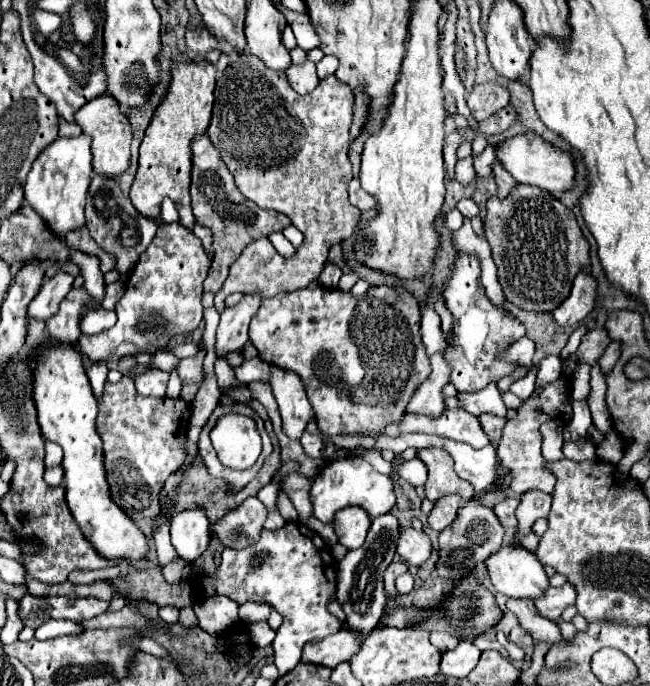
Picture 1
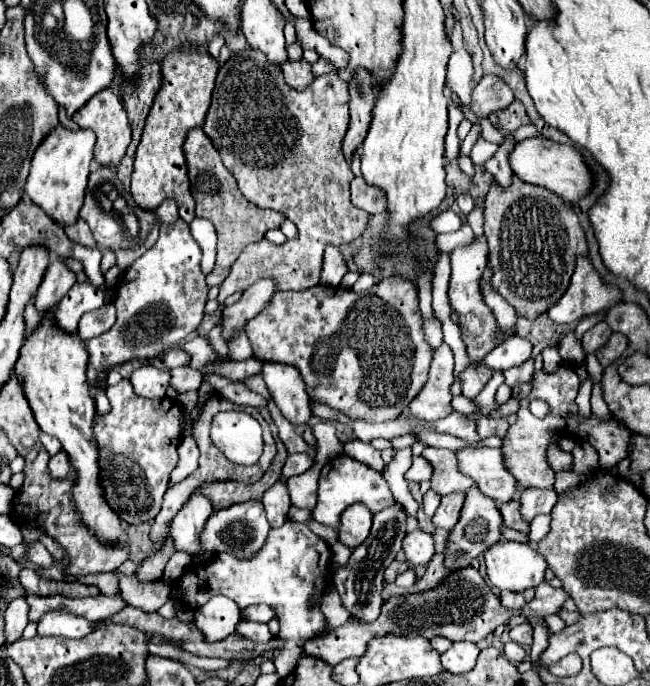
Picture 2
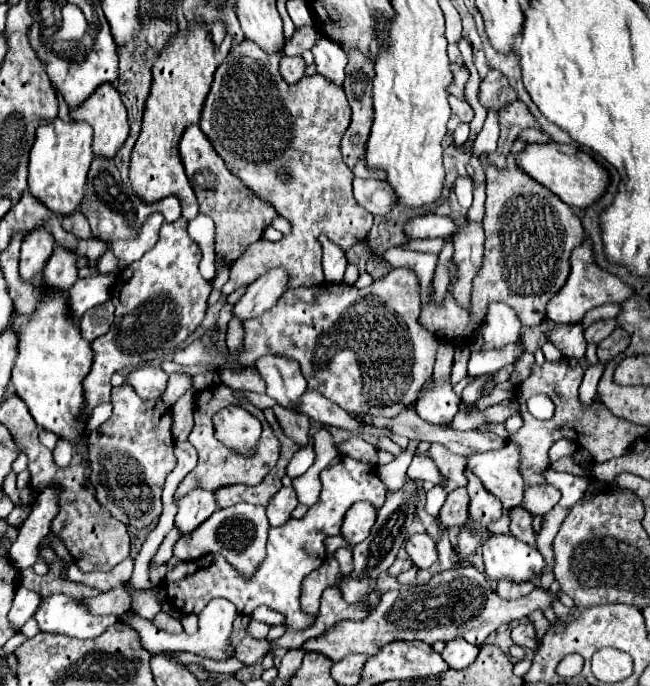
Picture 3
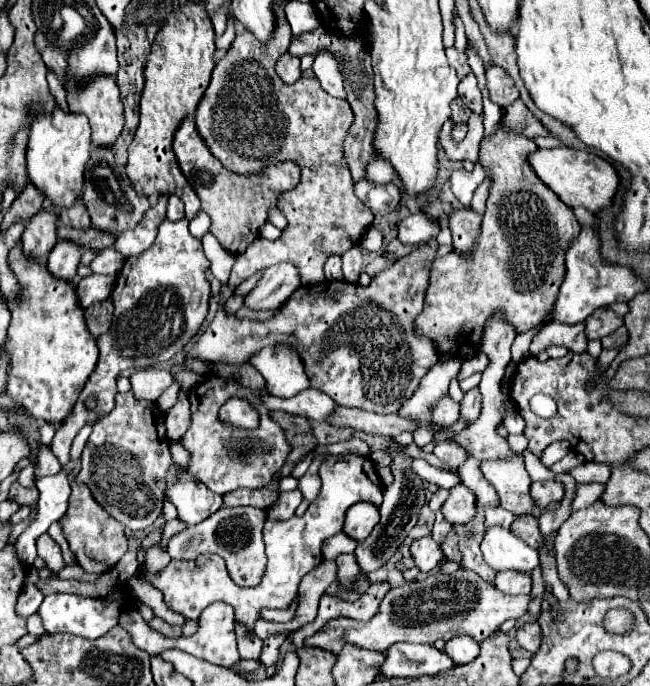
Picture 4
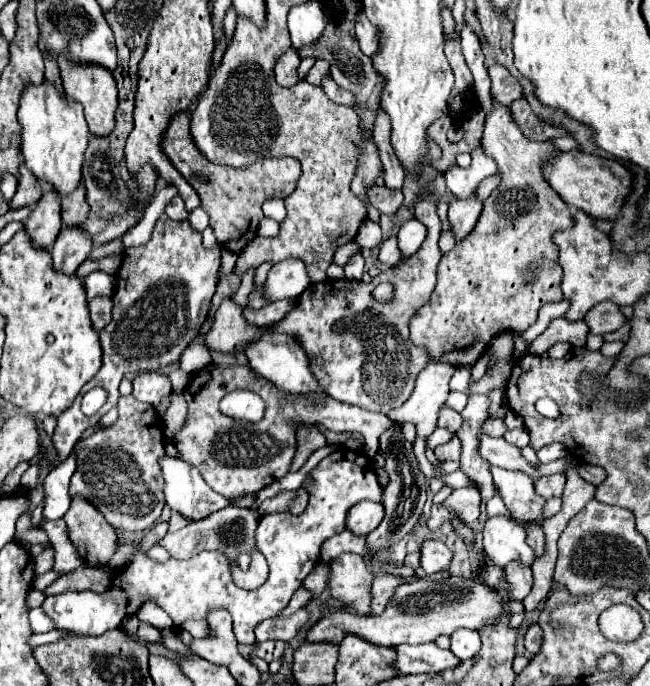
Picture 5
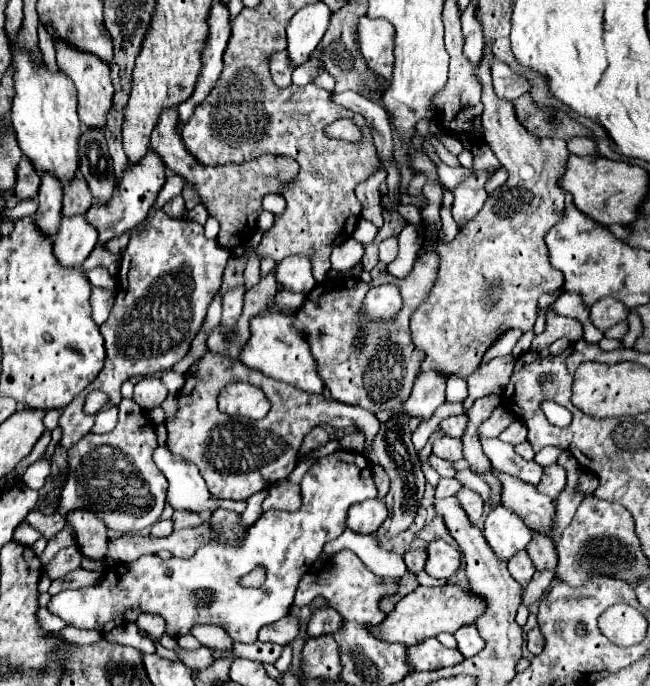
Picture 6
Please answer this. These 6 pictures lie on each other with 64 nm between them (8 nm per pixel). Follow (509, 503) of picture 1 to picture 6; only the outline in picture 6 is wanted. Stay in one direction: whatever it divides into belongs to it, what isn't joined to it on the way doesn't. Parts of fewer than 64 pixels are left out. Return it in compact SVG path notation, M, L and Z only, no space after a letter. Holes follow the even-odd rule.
M534 532L526 550L528 550L536 570L556 570L558 554L556 554L556 546L554 546L552 538L536 536L536 532Z

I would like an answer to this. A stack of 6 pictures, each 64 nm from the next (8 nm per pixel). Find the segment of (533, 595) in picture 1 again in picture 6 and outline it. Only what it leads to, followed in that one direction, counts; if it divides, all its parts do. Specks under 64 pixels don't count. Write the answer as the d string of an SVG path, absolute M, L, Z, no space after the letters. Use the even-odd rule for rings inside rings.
M500 504L486 516L484 536L496 556L510 560L518 550L524 550L528 546L532 530L520 520L514 510Z

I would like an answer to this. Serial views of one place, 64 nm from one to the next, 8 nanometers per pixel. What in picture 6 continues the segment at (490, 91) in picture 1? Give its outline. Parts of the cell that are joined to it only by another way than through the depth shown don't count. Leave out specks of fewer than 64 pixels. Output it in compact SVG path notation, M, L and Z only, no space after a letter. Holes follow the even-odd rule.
M504 62L492 64L492 80L494 80L494 92L504 100L516 100L530 90L528 80L524 76L516 74Z

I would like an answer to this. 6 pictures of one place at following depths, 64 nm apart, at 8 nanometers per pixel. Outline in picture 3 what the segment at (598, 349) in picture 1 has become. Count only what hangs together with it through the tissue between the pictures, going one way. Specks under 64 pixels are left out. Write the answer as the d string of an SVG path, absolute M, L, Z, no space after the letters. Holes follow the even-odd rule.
M606 318L606 320L598 320L592 326L586 328L586 340L598 344L600 340L604 340L606 336L610 336L616 328L616 320L614 318Z

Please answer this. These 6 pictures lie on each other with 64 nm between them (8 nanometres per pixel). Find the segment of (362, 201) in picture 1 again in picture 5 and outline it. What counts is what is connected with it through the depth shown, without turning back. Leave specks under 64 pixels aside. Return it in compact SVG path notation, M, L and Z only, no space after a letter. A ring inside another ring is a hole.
M374 186L370 188L370 200L382 214L394 214L402 206L402 192L390 190L386 186Z

